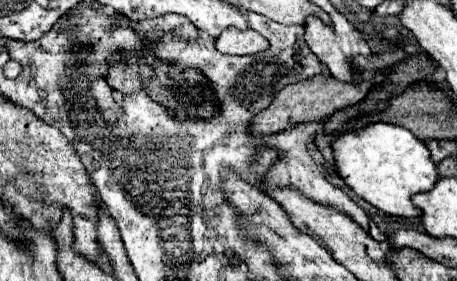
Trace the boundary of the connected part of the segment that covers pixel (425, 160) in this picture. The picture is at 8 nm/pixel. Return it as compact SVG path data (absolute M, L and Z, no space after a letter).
M386 122L370 124L362 130L342 134L332 142L332 148L338 174L344 178L344 182L368 204L392 216L420 216L422 210L412 204L412 196L432 190L440 178L428 146L404 126Z

